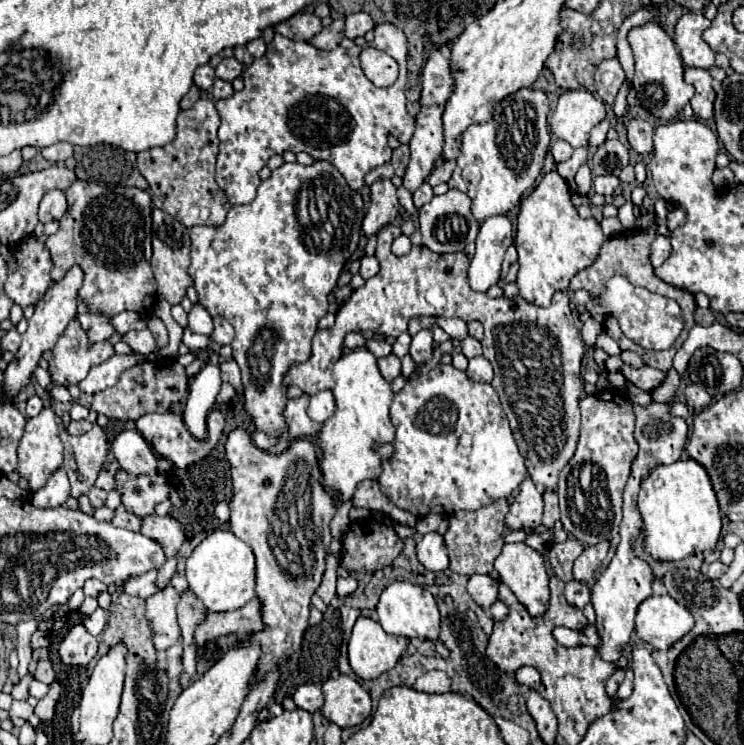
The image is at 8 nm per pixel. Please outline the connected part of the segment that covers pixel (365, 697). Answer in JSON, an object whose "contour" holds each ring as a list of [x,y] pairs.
{"contour":[[[351,676],[329,678],[323,684],[323,696],[325,706],[321,714],[339,728],[359,726],[371,716],[371,696]]]}

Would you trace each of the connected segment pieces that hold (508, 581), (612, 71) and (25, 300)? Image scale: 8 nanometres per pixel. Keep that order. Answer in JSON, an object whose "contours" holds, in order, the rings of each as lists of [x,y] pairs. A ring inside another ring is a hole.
{"contours":[[[[519,542],[519,544],[505,544],[501,554],[495,560],[495,570],[499,572],[501,582],[511,588],[511,592],[517,596],[517,600],[527,608],[527,612],[531,616],[541,616],[541,614],[547,612],[549,598],[551,598],[549,574],[547,574],[543,556],[537,550],[525,546],[523,542]]],[[[617,58],[603,60],[597,66],[595,84],[597,84],[597,94],[599,94],[599,98],[603,102],[613,104],[619,88],[623,86],[623,82],[625,82],[625,72],[623,72],[623,68],[621,68],[621,64],[619,64]]],[[[27,234],[23,236],[19,242],[9,246],[11,258],[7,260],[7,280],[5,280],[5,294],[19,304],[21,308],[29,306],[29,304],[37,304],[45,292],[49,290],[49,286],[53,284],[51,278],[51,268],[53,268],[53,258],[49,248],[45,246],[43,240],[39,240],[35,234]]]]}

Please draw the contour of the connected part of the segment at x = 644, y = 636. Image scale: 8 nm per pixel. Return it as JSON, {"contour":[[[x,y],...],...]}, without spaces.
{"contour":[[[669,594],[649,596],[637,612],[635,632],[643,642],[649,642],[653,650],[669,650],[695,626],[691,612],[673,600]]]}

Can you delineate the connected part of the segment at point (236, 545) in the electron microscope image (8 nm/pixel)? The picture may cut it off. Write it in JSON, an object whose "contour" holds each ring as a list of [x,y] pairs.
{"contour":[[[215,530],[187,558],[185,570],[189,588],[207,606],[209,612],[231,612],[243,608],[255,598],[255,556],[249,544],[239,540],[231,530]]]}

